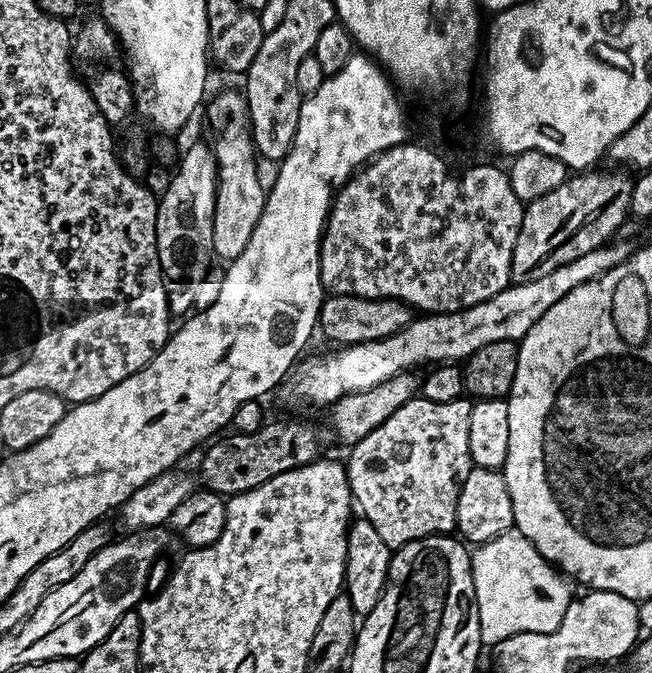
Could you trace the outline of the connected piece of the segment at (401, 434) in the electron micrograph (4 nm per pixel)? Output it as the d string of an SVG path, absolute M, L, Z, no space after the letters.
M423 398L408 400L382 426L370 430L366 438L351 445L356 460L364 460L357 472L351 473L352 498L362 511L363 519L378 530L382 542L390 549L398 549L427 536L442 536L456 532L458 494L460 484L474 467L470 458L470 410L473 401L461 398L454 402L430 402Z

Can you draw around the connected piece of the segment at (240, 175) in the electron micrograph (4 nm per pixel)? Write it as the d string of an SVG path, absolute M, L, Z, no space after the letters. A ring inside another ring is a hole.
M220 92L216 97L209 99L208 124L216 131L216 137L210 140L212 155L216 158L216 201L214 202L214 246L213 253L220 256L224 262L230 262L246 250L246 242L250 242L250 234L254 234L254 226L258 226L258 218L262 218L266 184L260 181L260 172L256 169L255 160L258 153L252 144L252 127L248 124L248 104L243 95L236 92Z

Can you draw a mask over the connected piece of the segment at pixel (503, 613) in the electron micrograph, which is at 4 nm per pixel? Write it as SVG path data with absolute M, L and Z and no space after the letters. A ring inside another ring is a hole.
M506 531L498 538L479 545L471 553L471 557L474 594L480 619L480 638L485 645L498 644L511 635L522 634L524 629L532 629L535 634L546 634L561 625L563 615L574 599L573 585L559 568L555 568L549 560L542 558L542 554L538 554L536 547L521 532Z

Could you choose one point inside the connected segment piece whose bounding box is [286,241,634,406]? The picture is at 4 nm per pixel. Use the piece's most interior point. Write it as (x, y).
(442, 337)

